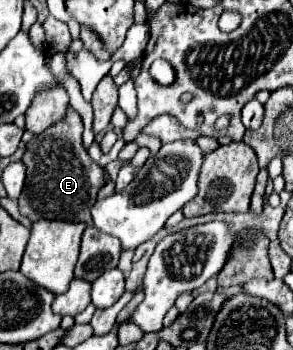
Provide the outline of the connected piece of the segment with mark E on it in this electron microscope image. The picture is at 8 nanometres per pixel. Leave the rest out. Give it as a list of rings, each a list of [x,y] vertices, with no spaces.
[[[69,108],[67,116],[61,122],[57,122],[55,126],[51,126],[49,130],[45,130],[29,142],[23,154],[27,178],[25,188],[19,196],[19,212],[27,216],[31,222],[39,218],[53,218],[91,224],[91,208],[97,200],[99,188],[105,184],[105,178],[103,168],[97,166],[83,148],[81,132],[81,118],[73,108]]]

